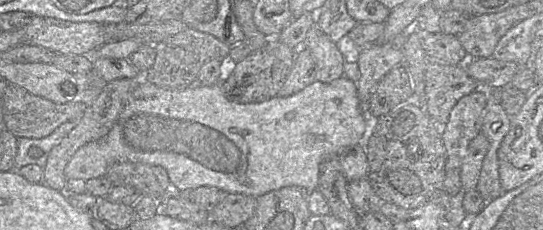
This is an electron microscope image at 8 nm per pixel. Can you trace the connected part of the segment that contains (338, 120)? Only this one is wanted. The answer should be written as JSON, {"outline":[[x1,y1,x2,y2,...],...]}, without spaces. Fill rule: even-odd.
{"outline":[[229,55,223,58,220,64,219,82,211,86,201,85,198,87,187,87,183,90,171,90,157,87,143,80,143,78,139,80,137,86,128,94,126,104,108,134,97,141,82,146,73,155,64,170,66,178,83,179,87,181,93,178,104,177,109,167,116,162,134,162,163,167,167,171,172,189,177,192,188,191,202,186,210,186,216,187,226,193,239,193,257,198,268,192,289,186,301,187,311,192,318,188,319,168,322,162,331,157,337,157,340,153,347,150,347,148,355,147,359,144,364,144,365,147,365,139,370,130,372,120,367,117,366,112,363,110,363,106,359,100,356,82,346,76,342,76,330,83,315,81,291,96,275,96,269,100,257,103,234,103,225,97,221,83,232,73,235,64]]}

